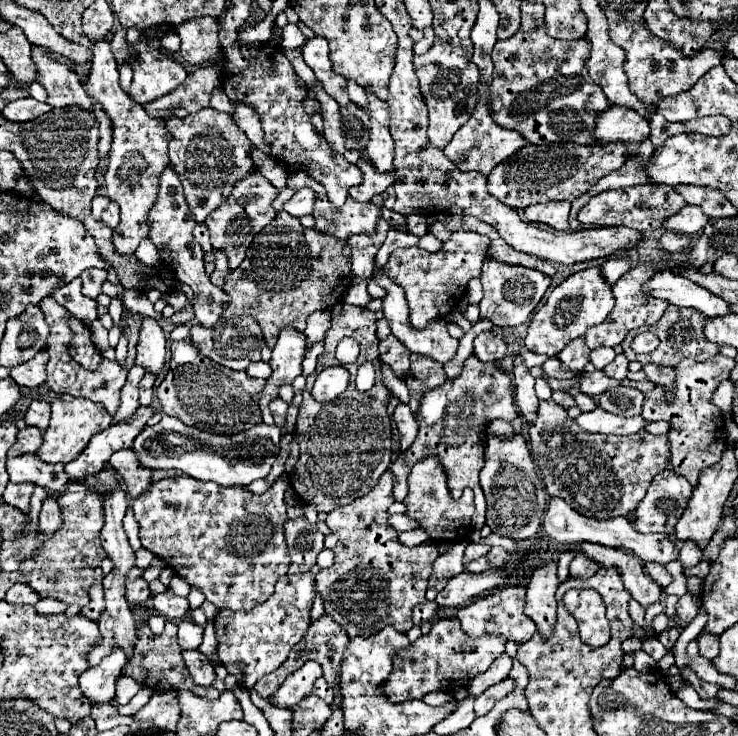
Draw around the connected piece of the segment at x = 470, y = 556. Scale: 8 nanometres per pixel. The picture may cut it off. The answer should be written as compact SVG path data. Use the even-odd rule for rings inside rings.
M472 543L472 545L468 545L466 551L464 551L464 565L468 565L470 561L482 557L488 549L490 549L490 547L488 547L488 545L482 545L482 543Z

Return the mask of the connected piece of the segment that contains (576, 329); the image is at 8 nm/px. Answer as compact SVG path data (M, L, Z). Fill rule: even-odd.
M590 267L584 271L578 271L564 279L550 295L544 307L532 317L528 335L524 339L526 349L532 353L544 353L548 357L558 355L566 343L574 341L576 337L582 337L588 327L594 327L610 315L614 307L614 295L610 283L602 277L598 267Z

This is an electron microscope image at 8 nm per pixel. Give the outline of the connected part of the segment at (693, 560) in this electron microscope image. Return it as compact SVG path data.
M690 541L684 543L684 547L680 549L680 563L682 563L682 567L684 569L694 567L694 565L698 565L700 559L702 559L702 551L694 549L694 545L690 545Z

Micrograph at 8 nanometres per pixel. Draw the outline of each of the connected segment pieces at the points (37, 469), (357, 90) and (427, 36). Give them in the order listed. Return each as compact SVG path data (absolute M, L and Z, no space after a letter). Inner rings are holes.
M24 453L18 457L6 457L6 471L12 483L32 481L46 487L52 493L60 493L60 489L70 481L64 473L62 463L44 463L36 457L36 453Z
M348 79L348 93L350 93L350 99L352 99L356 105L360 105L360 107L366 109L366 93L364 93L362 87L360 87L356 81L352 81L352 79Z
M428 27L428 29L424 31L424 37L422 37L418 43L414 43L414 53L416 53L416 55L426 53L432 45L434 45L434 29Z

